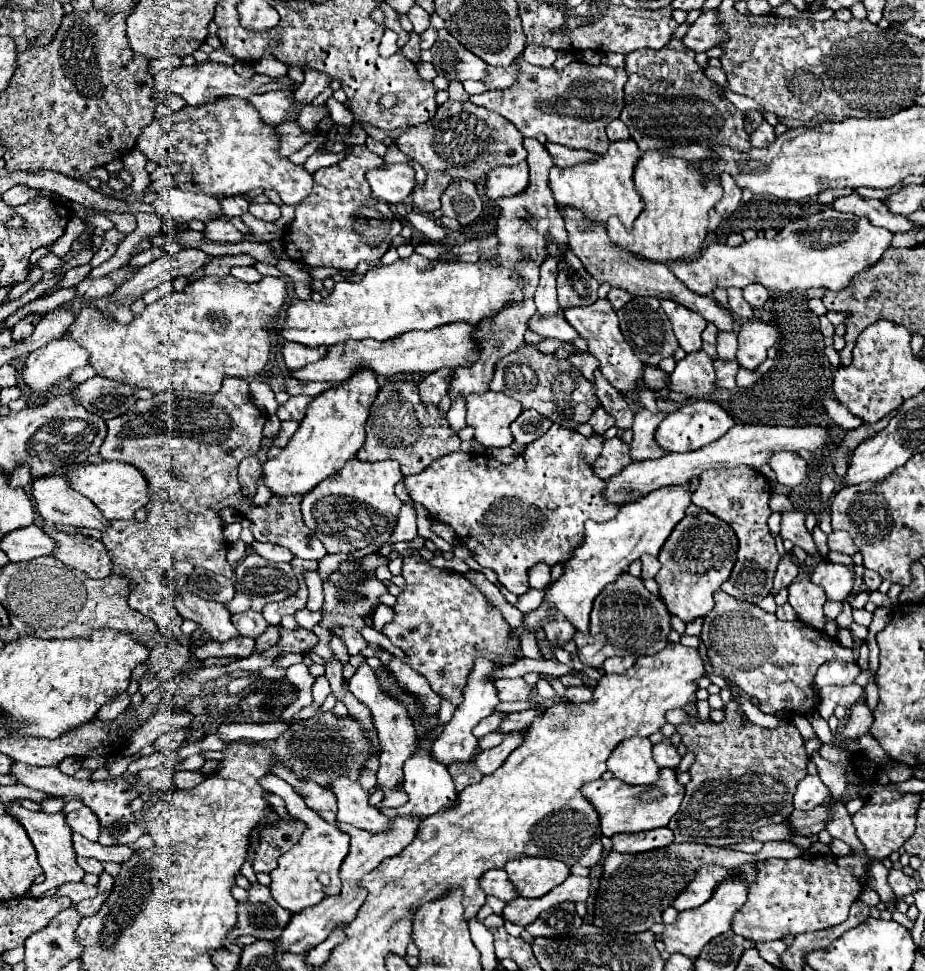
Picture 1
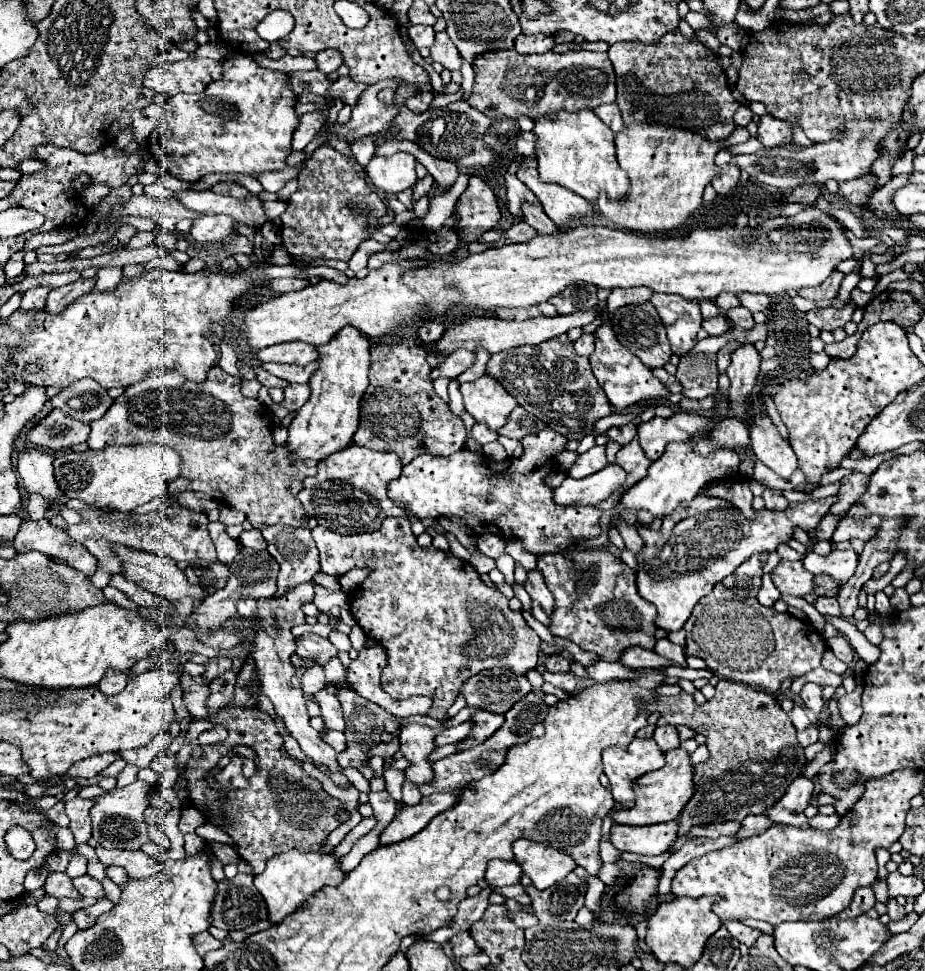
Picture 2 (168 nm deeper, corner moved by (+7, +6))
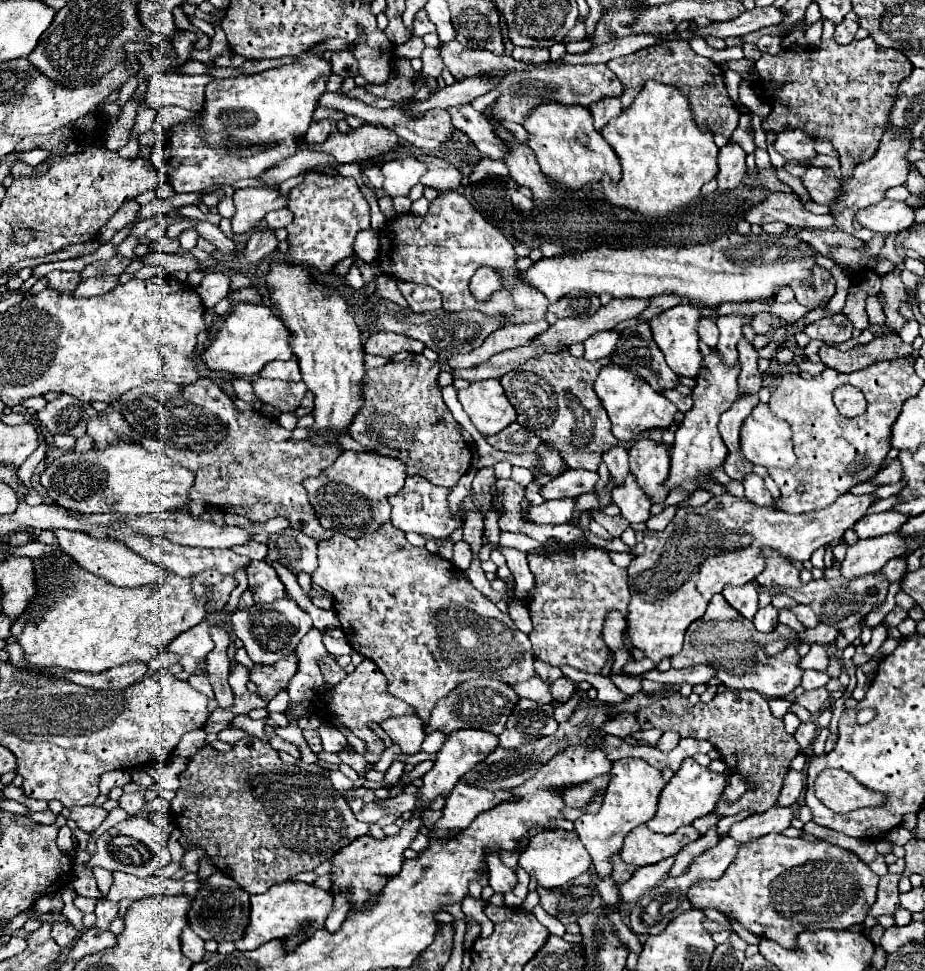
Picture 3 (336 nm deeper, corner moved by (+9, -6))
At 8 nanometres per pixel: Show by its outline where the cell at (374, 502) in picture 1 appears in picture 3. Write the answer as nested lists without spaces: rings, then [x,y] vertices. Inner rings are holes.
[[[345,450],[319,476],[305,478],[303,486],[309,492],[311,506],[315,508],[323,528],[359,538],[367,532],[375,532],[383,522],[389,520],[389,496],[403,488],[405,478],[405,464],[397,458],[375,452]]]

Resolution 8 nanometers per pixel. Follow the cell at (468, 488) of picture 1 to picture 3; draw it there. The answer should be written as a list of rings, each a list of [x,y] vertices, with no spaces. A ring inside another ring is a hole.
[[[407,476],[405,480],[405,486],[395,494],[395,496],[389,496],[389,502],[393,506],[393,514],[391,514],[391,524],[403,532],[415,532],[415,534],[421,534],[421,536],[431,536],[435,540],[441,540],[441,538],[447,538],[451,536],[451,532],[463,524],[463,512],[473,508],[473,494],[469,494],[465,500],[463,500],[463,506],[459,510],[457,516],[451,516],[449,512],[449,502],[447,502],[447,494],[449,494],[449,488],[443,488],[443,486],[435,486],[431,484],[429,480],[421,478],[421,476]]]

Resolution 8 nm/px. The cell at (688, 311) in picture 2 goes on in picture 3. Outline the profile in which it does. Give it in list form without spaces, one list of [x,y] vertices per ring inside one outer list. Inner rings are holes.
[[[679,304],[675,308],[669,308],[665,312],[661,312],[659,316],[655,316],[649,326],[651,326],[651,332],[653,332],[653,340],[655,344],[661,348],[665,360],[667,360],[667,366],[677,374],[677,376],[689,376],[689,378],[697,378],[699,374],[699,360],[701,358],[701,352],[699,352],[699,336],[697,336],[697,330],[695,330],[695,324],[699,320],[699,308],[691,306],[691,304]]]

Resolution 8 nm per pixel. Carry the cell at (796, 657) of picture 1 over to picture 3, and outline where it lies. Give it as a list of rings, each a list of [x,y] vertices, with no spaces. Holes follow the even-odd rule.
[[[717,594],[717,596],[713,596],[705,616],[687,628],[685,646],[677,656],[671,658],[671,666],[687,668],[687,666],[707,662],[713,668],[717,668],[717,678],[721,678],[721,682],[727,688],[757,690],[759,694],[763,694],[767,698],[783,698],[783,696],[791,694],[795,686],[801,684],[803,670],[797,666],[801,660],[797,656],[797,644],[789,644],[789,648],[785,648],[783,652],[779,652],[773,658],[765,658],[763,646],[777,640],[777,636],[793,638],[795,632],[789,630],[787,626],[779,624],[779,628],[775,632],[761,634],[755,630],[751,620],[741,618],[739,612],[727,604],[723,594]]]

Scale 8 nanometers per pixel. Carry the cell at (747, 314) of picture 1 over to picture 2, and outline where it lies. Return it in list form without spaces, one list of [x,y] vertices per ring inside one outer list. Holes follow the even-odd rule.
[[[743,306],[729,308],[725,314],[727,314],[727,318],[735,324],[735,328],[739,328],[739,330],[751,330],[751,328],[755,326],[751,312],[749,312],[747,308],[743,308]]]

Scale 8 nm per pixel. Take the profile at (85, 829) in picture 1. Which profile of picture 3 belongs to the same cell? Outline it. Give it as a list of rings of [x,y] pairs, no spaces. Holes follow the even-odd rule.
[[[81,806],[71,810],[71,820],[85,832],[95,832],[105,818],[107,818],[107,812],[99,806]]]

